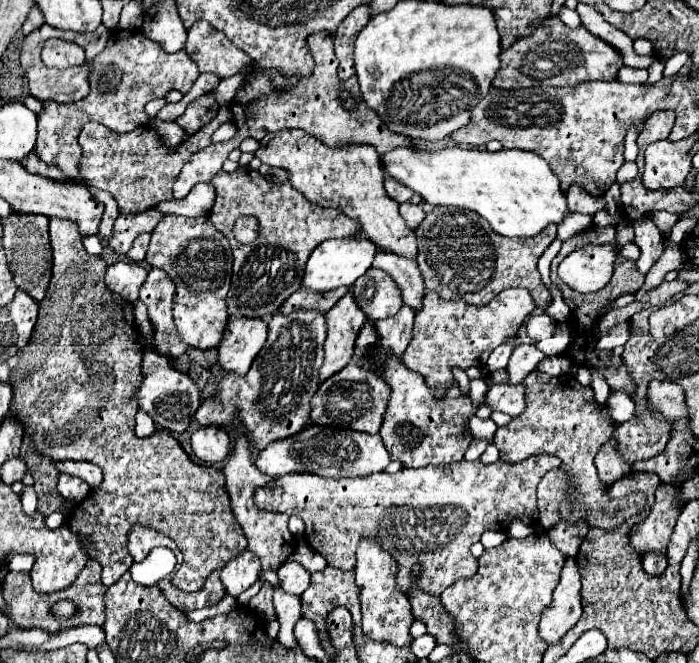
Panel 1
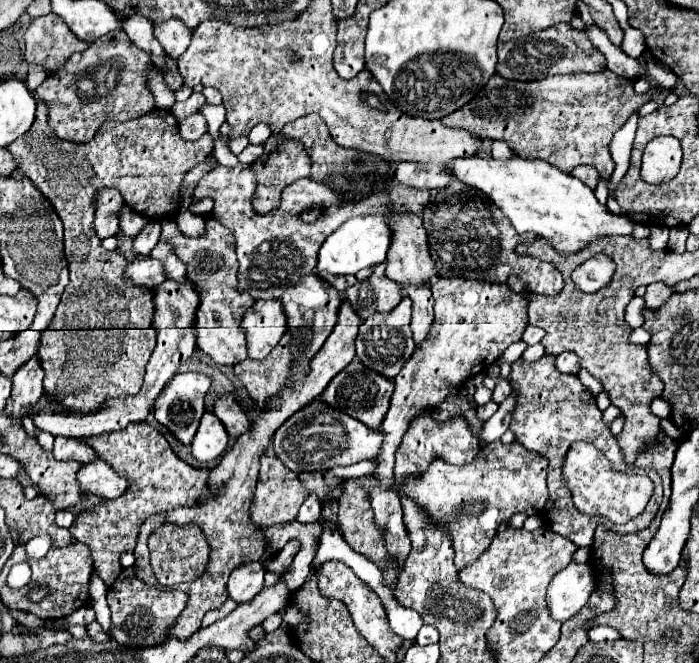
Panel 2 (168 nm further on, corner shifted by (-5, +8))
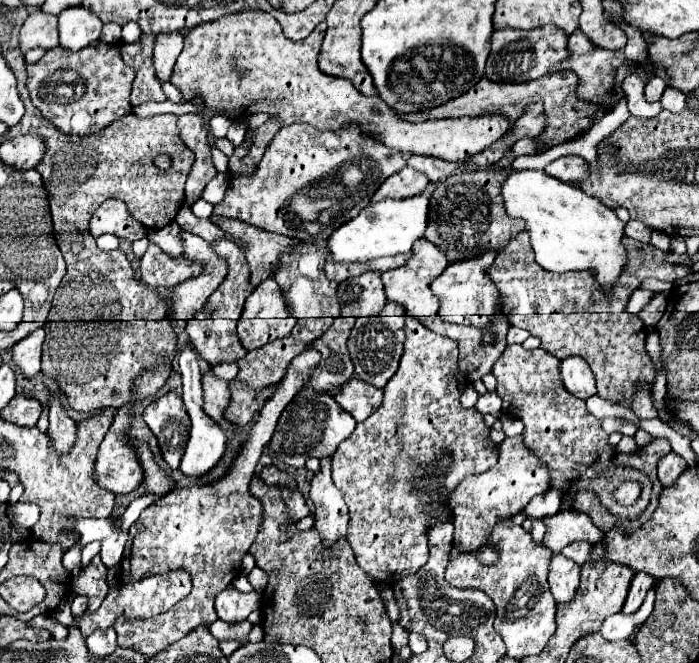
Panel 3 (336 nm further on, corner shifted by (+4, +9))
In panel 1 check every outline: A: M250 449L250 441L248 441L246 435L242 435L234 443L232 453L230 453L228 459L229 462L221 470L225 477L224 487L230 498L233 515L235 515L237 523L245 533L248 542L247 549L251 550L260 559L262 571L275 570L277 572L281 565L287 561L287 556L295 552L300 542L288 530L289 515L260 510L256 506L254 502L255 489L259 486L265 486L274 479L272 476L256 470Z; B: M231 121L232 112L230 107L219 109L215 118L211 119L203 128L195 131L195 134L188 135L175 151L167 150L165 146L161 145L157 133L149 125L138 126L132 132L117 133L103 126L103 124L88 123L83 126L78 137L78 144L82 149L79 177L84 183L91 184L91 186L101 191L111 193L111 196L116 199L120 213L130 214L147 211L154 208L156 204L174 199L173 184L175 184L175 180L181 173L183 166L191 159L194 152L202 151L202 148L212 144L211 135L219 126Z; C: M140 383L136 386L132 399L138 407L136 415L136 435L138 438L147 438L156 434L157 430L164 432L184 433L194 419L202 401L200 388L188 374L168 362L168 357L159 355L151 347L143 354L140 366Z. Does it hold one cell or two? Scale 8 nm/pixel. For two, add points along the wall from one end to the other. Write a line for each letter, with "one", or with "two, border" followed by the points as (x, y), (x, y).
A: one
B: one
C: two, border (138, 409), (141, 409), (152, 420), (157, 429)

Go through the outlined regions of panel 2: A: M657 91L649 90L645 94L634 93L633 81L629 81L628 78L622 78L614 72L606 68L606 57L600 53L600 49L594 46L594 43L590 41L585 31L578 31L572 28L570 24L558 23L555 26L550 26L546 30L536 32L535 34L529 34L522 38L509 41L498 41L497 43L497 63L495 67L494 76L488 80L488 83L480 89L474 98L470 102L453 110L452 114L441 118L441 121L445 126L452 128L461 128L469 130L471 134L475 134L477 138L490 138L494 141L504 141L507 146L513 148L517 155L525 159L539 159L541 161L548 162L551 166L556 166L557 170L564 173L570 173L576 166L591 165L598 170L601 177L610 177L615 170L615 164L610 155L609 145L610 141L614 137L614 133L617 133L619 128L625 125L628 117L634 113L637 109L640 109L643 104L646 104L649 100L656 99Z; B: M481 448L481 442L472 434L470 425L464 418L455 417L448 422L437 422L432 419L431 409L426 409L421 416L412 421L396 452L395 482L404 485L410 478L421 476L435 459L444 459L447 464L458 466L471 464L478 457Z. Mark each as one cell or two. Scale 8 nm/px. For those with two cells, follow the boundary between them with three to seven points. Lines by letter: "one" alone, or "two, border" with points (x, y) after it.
A: two, border (605, 68), (592, 72), (548, 74), (533, 80), (508, 79), (494, 73)
B: one

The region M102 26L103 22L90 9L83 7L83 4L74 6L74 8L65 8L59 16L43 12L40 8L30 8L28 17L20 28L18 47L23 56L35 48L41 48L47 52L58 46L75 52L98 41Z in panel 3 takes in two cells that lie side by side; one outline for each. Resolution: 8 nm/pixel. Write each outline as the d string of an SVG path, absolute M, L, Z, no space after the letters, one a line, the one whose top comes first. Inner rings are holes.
M83 4L65 8L58 16L60 46L71 52L87 48L99 40L102 26L103 22Z
M30 8L28 17L22 23L18 36L19 50L23 56L35 48L50 51L60 46L58 16Z

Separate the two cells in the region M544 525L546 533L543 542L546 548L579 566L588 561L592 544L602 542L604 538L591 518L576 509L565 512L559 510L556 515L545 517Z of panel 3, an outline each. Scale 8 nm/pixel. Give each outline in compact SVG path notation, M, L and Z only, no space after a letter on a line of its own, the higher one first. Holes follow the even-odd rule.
M571 509L570 511L559 510L556 515L544 518L546 533L544 536L544 545L554 554L560 552L575 541L587 541L595 544L602 542L604 534L595 527L591 518L586 513Z
M575 541L566 545L560 554L562 557L567 557L567 559L571 559L571 561L582 566L588 561L591 550L592 544L587 543L587 541Z

